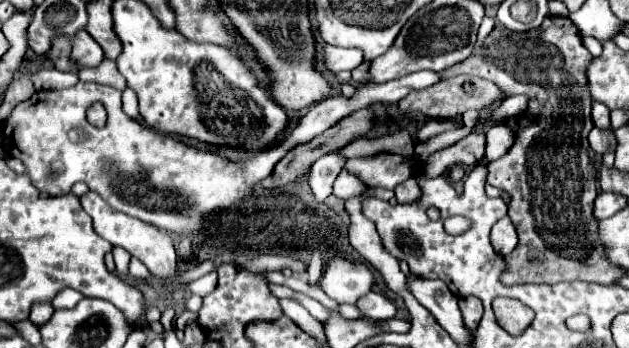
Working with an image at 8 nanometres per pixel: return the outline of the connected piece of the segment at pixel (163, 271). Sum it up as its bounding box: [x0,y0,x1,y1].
[81,191,177,281]

